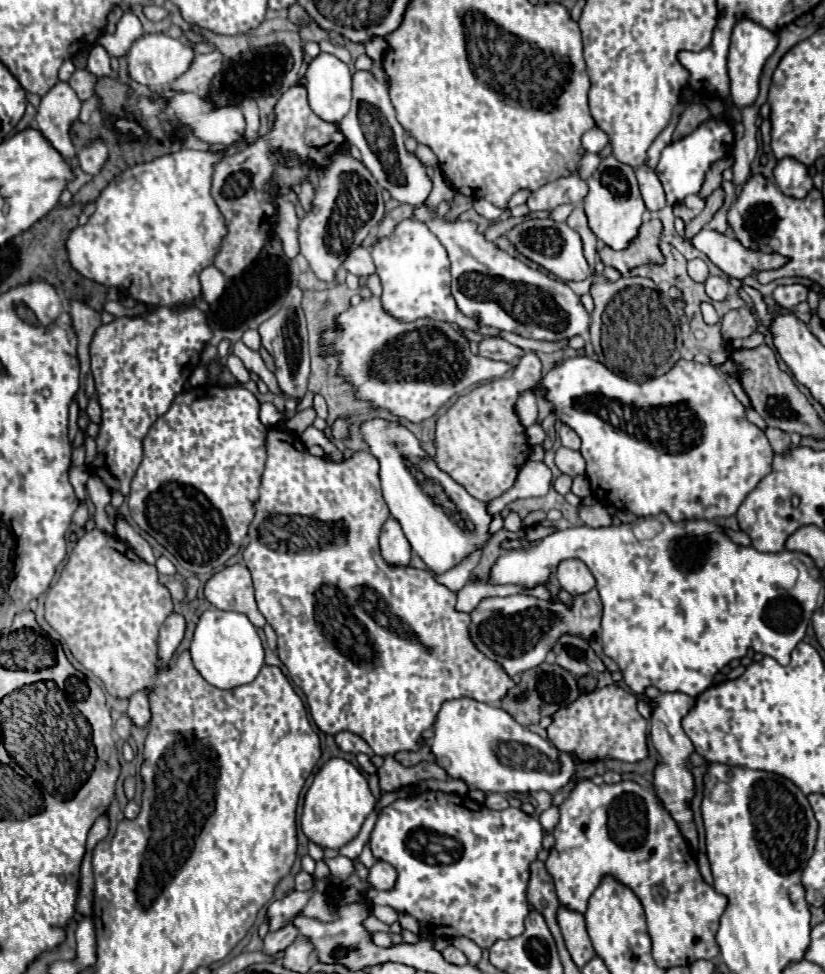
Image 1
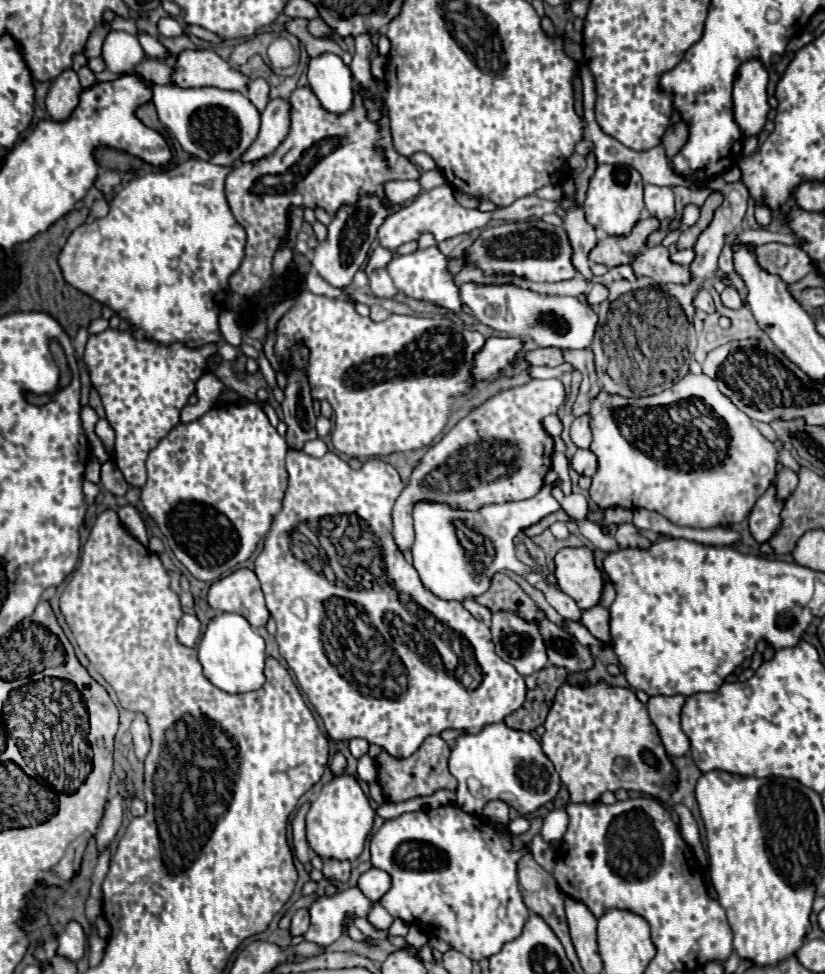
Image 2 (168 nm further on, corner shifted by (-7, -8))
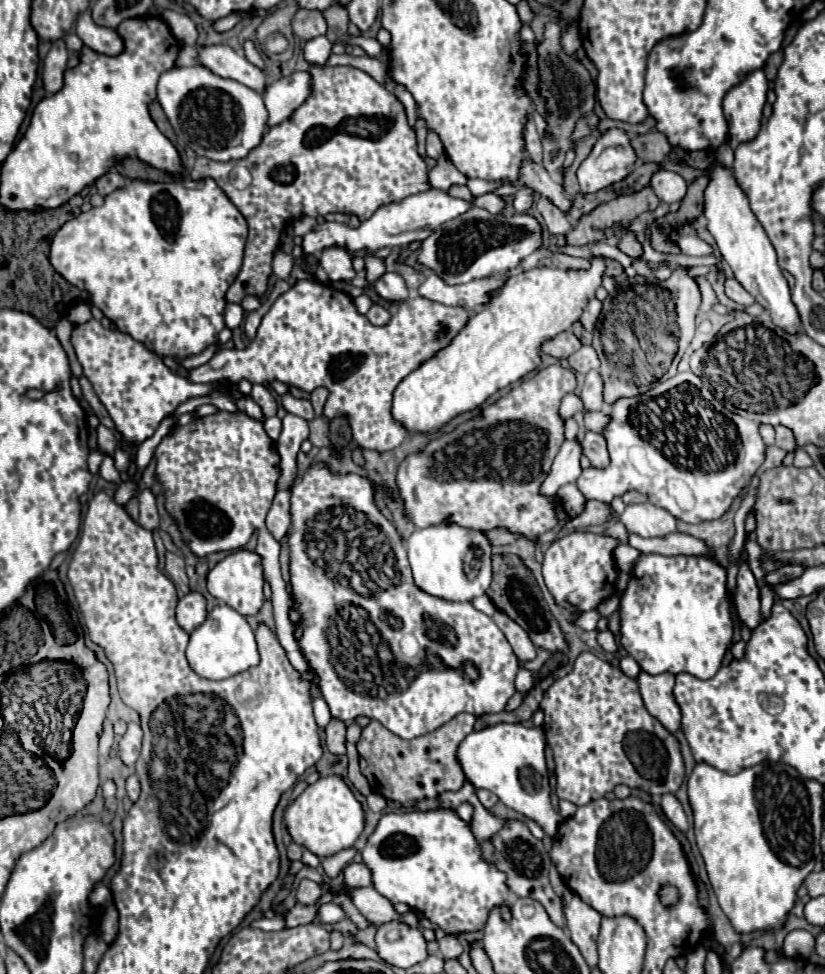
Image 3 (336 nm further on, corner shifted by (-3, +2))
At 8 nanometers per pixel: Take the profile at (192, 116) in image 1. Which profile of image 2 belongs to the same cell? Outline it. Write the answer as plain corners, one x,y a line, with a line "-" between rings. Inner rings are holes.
165,84
153,88
153,104
159,120
179,140
183,150
199,160
219,166
239,166
243,152
253,144
259,134
261,114
253,102
241,92
221,90
213,86
181,88
177,84

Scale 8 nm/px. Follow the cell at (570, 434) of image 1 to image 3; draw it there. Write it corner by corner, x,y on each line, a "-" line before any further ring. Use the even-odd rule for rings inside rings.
591,370
591,372
585,376
585,386
583,386
579,398
583,400
585,412
599,412
599,410
605,410
603,382
601,382
601,376
599,376
597,370

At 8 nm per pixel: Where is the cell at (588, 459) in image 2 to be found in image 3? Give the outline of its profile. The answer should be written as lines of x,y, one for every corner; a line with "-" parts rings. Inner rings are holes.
587,432
585,438
581,440
581,448
583,448
583,454
589,458
591,466
595,466
595,468
605,468
605,466
609,464
607,446
605,446
605,440
601,438
601,434
597,434
597,432

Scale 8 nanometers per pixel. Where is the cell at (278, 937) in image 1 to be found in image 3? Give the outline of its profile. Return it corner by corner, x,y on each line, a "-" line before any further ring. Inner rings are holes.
301,880
299,886
297,886
297,902
303,904
303,906
317,904
321,894
323,894
323,890
315,882
311,882
311,880

